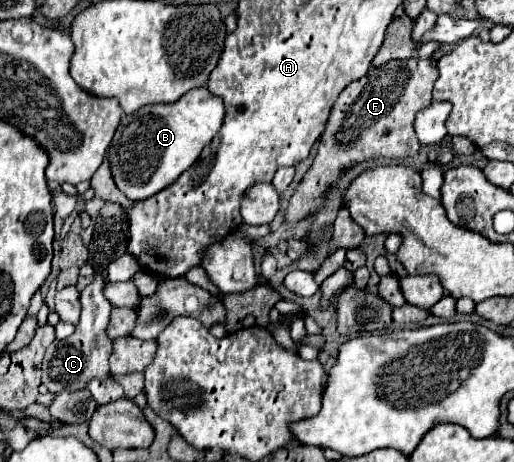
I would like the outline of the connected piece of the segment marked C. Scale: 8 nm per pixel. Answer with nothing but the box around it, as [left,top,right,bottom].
[42,275,112,393]

